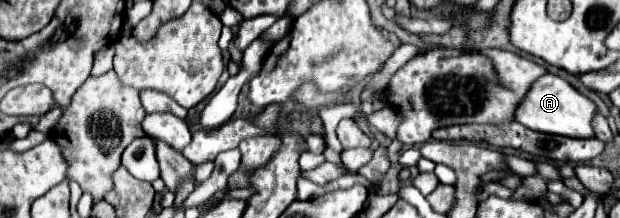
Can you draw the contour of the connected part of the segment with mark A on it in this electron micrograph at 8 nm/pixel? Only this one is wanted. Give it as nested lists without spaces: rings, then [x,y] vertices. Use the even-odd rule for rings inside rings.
[[[547,73],[543,75],[543,79],[539,79],[539,83],[531,85],[527,99],[523,99],[523,103],[519,105],[519,111],[515,111],[515,121],[541,133],[563,135],[573,139],[591,139],[595,137],[595,131],[591,125],[595,113],[597,113],[597,105],[591,99],[575,91],[565,79]]]

